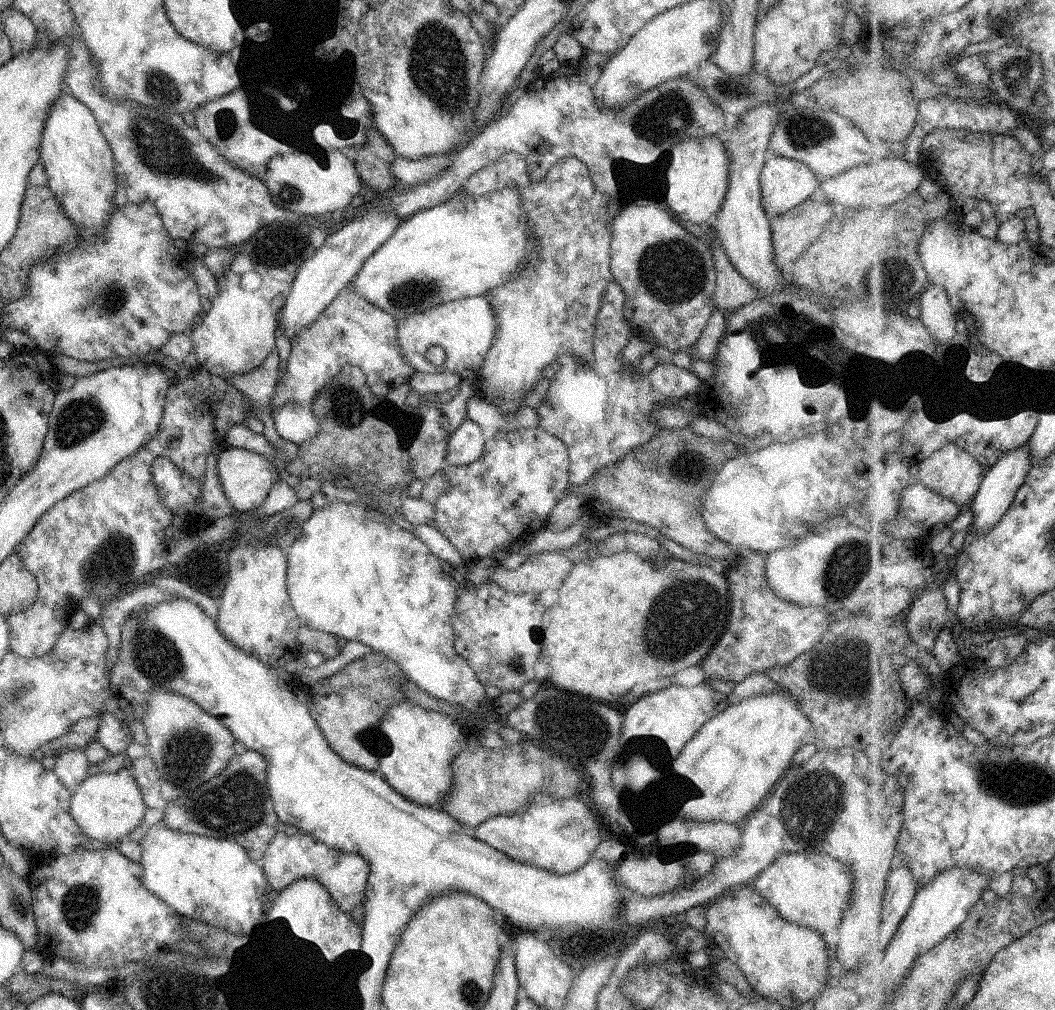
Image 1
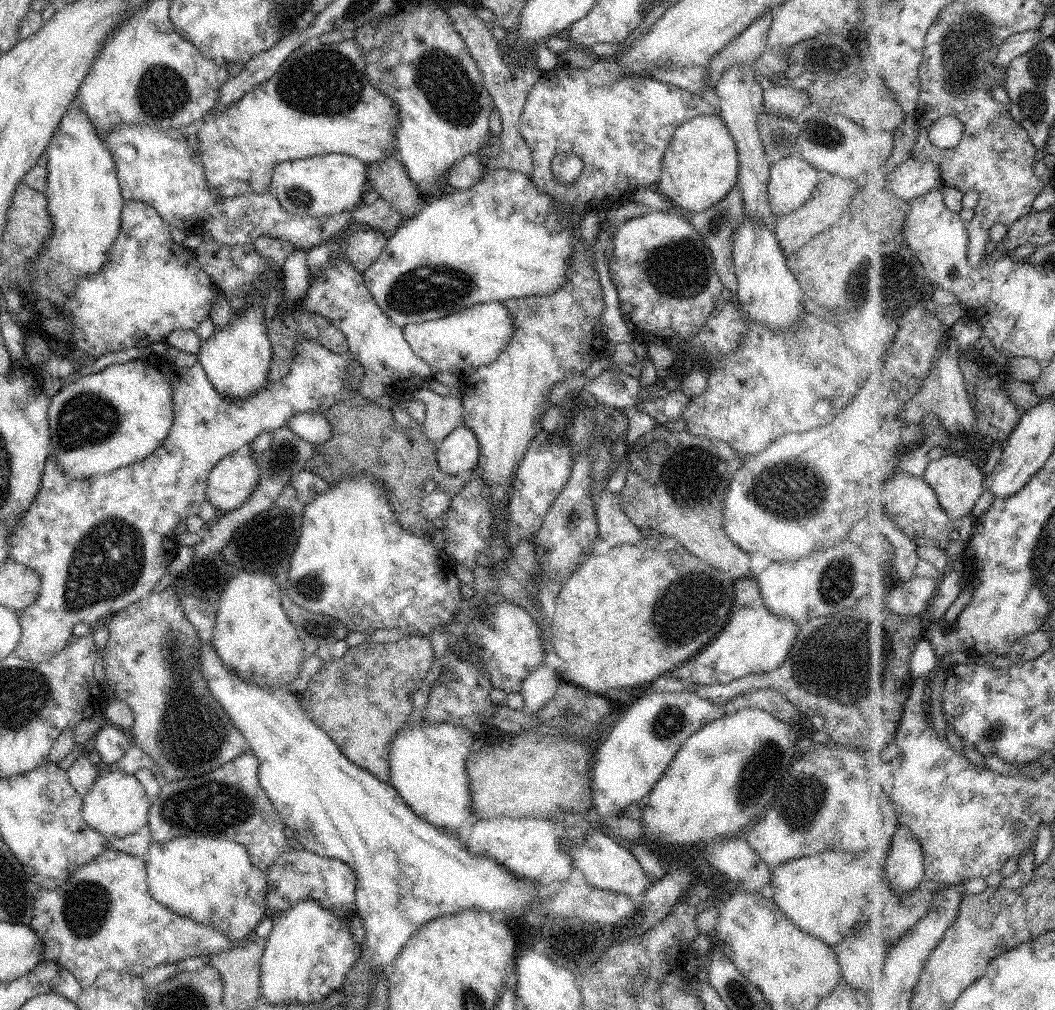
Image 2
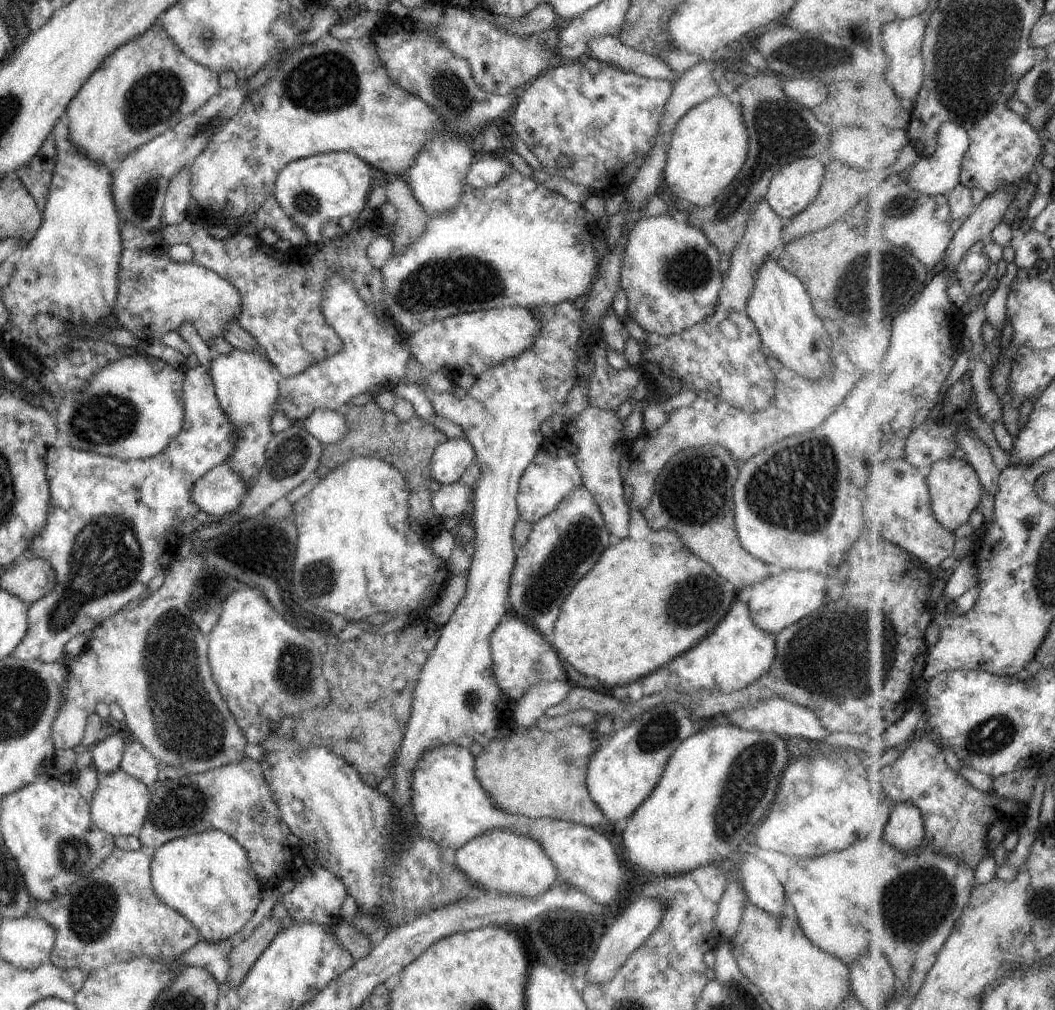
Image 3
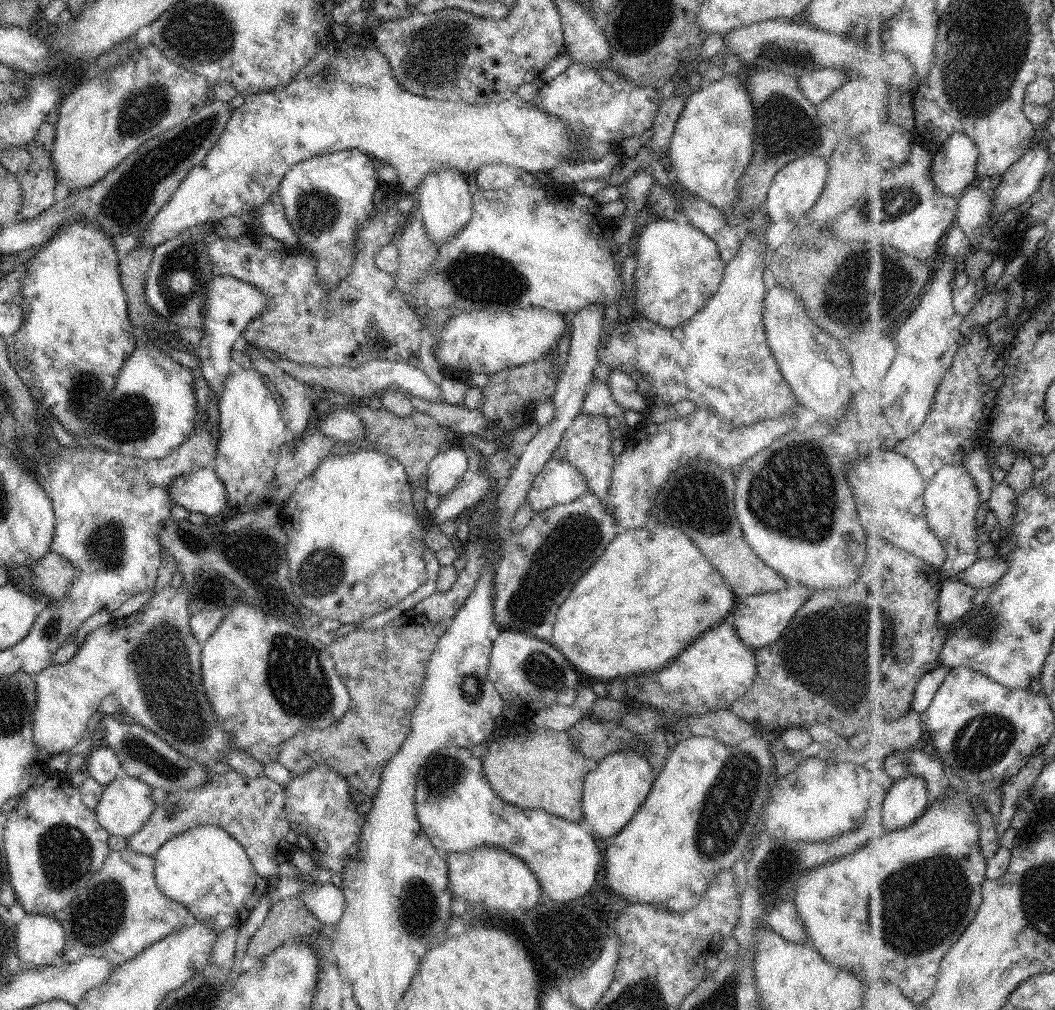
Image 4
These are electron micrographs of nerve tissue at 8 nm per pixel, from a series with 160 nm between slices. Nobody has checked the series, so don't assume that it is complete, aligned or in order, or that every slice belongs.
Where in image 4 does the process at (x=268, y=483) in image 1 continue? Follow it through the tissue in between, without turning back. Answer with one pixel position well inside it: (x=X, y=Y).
(x=200, y=491)

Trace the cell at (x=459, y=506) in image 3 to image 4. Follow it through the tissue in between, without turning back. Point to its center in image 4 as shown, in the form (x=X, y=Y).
(x=475, y=484)

